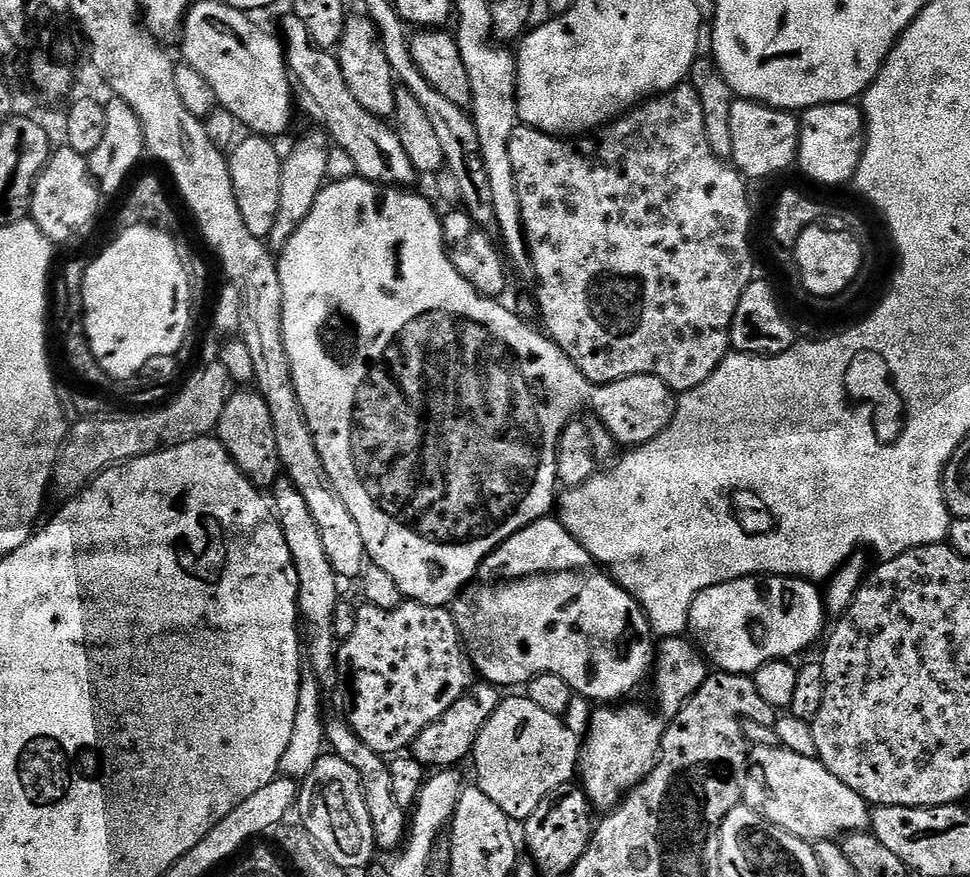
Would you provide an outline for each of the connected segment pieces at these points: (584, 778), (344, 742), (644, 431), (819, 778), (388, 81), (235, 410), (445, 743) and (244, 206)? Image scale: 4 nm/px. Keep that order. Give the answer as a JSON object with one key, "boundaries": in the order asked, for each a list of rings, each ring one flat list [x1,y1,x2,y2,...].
{"boundaries":[[[665,636,655,649,654,663,656,704,664,717,640,704,600,706,593,711,588,720,587,733,582,740,578,765,579,783,593,809,615,808,631,788,637,788,645,780,660,758,660,743,664,737,666,721,674,719,678,710,682,710,685,702,699,690,702,682,706,682,709,674,709,661,691,639,684,636]],[[329,719,324,725,324,739,331,755,350,762,350,766,354,766,355,772,358,773,362,794,366,798,366,810,370,813,370,826,373,827,377,849,381,853,392,851,395,853,406,839,406,810,398,806,398,798,394,798,394,782,390,778,389,761,374,750,370,750,366,742,362,742,362,738,354,734,352,725,347,719]],[[359,178,334,180,324,185,313,208,278,256,282,278,282,334,286,354,292,363,294,386,314,434,322,466,326,466,334,490,342,502,346,502,346,510,350,510,362,533,367,559,398,582,401,597,417,600,420,604,448,606,476,579,480,563,499,544,534,521,545,519,551,513,548,511,557,507,556,447,569,420,589,404,596,411,593,412,595,419,610,430,617,445,639,446,672,425,678,400,672,389,657,376,628,376,624,380,598,385,587,380,572,359,539,327,531,328,525,317,500,304,504,302,474,290,474,286,454,270,454,262,443,240,441,213,432,209,426,197,412,191,416,190,374,184]],[[772,744,753,747,748,752,742,802,750,810,809,842,836,840,849,832,863,832,871,825,868,801,850,790,846,782,838,782,820,759,802,757,788,748]],[[367,14,349,15,345,19,334,55,342,66,342,75,346,77,346,86,350,86,350,94,354,94,354,98,358,98,358,102,362,102,362,106,366,106,370,114,381,118,391,117,393,110,396,109,398,81,392,75,392,67,380,41,380,31]],[[236,390,229,395,222,410,218,429,220,445,228,451,228,456,255,488,271,489,281,477,282,469,278,458,278,442,274,438,274,421,270,418,270,409,255,390]],[[487,682,473,683,468,692,462,694,462,698,458,698,458,702,454,702,454,706,450,706,450,710,442,714,442,718,438,718,438,722,430,722,430,726,426,726,426,730,422,730,418,738,414,738,410,755,428,770,448,770,460,766,456,764,471,757,472,747,476,744,482,726,486,726,490,714,498,710,501,699,502,692,497,685]],[[255,134,245,137,227,153,230,182,234,186,234,198,238,198,238,210,242,213,242,222,246,222,246,230,250,230,250,234,258,239,267,241,278,216,282,152,272,145,275,143,269,137]]]}

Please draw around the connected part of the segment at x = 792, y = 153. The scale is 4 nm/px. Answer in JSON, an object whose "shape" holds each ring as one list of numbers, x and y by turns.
{"shape":[[733,99,730,106,730,135,734,142,731,163,749,181,784,172,800,155,800,121,783,108,772,108,756,100]]}

